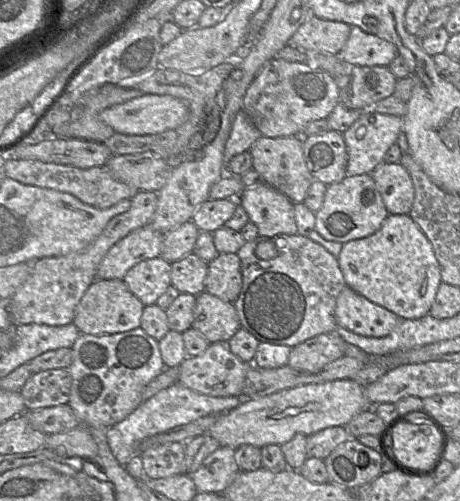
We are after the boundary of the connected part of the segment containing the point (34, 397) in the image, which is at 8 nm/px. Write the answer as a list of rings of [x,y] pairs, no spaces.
[[[58,368],[32,374],[20,390],[26,410],[36,410],[67,404],[72,378],[68,368]]]

